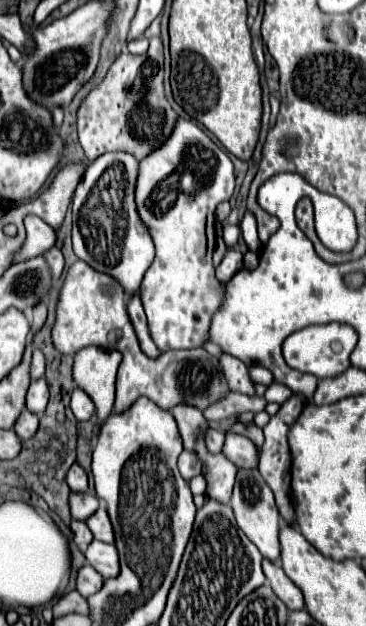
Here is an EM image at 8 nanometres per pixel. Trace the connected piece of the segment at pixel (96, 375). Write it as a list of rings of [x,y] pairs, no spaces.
[[[84,347],[76,353],[74,357],[74,381],[78,387],[82,387],[94,401],[98,409],[98,427],[106,420],[106,417],[112,413],[114,401],[116,401],[116,369],[122,361],[120,351],[116,349],[104,349],[104,347]]]

